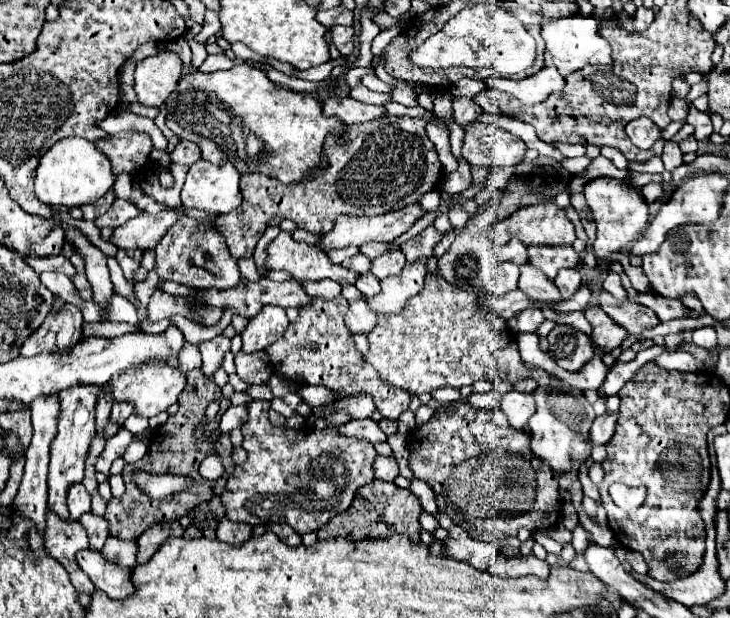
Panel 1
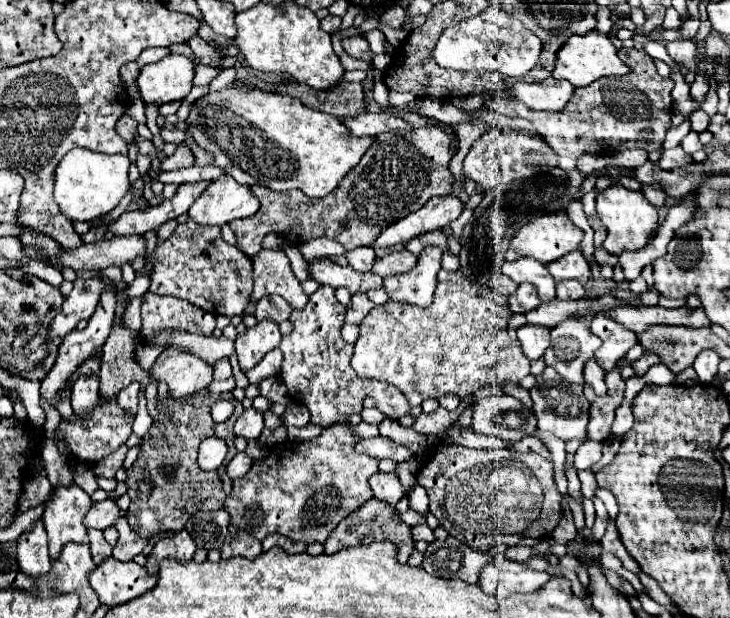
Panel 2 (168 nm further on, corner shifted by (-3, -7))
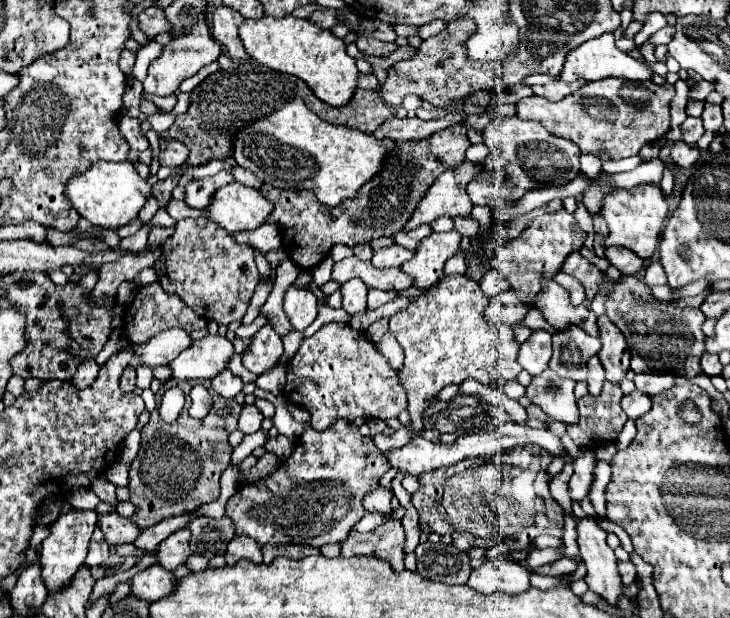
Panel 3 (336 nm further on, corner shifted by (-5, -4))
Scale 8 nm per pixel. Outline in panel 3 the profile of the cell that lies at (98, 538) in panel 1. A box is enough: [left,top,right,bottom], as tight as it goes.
[86,527,110,567]

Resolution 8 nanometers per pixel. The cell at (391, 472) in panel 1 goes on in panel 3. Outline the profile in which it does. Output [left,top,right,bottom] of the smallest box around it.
[364,485,392,513]

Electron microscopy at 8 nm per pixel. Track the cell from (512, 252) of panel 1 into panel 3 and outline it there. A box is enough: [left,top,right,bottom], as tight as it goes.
[536,277,598,337]

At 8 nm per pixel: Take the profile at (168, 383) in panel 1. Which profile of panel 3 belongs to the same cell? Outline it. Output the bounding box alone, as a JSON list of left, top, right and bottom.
[172,335,232,379]

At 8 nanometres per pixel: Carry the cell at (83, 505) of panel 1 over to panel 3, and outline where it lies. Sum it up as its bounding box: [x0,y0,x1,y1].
[98,511,140,545]

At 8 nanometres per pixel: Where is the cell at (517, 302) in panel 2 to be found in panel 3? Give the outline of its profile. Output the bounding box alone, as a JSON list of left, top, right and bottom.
[486,289,532,325]

